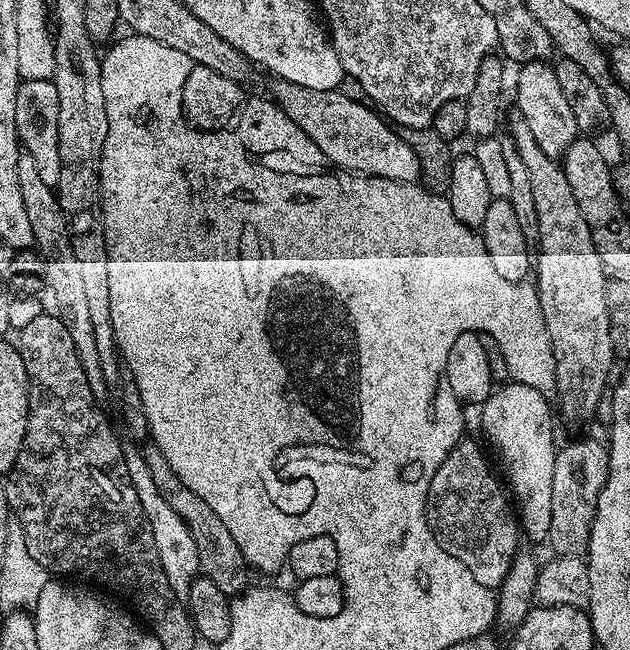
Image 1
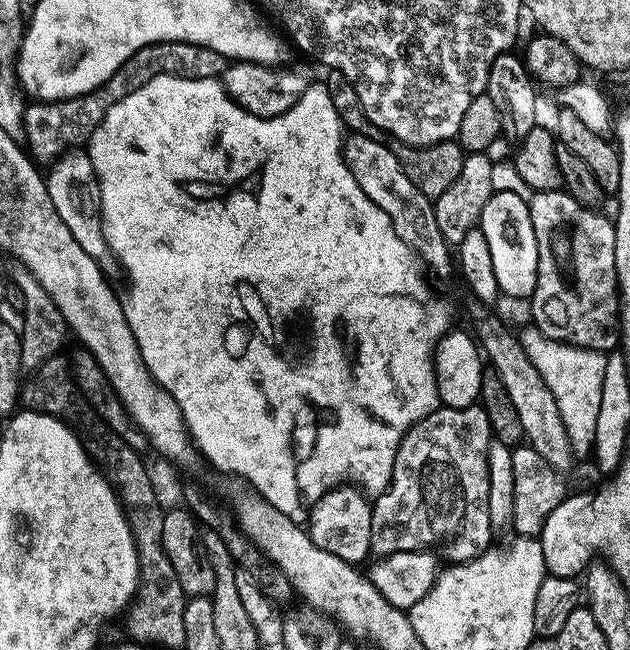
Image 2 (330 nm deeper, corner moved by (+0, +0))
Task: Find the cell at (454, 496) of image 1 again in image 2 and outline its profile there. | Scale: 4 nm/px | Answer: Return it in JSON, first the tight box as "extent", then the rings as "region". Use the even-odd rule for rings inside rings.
{"extent":[370,403,494,562],"region":[[[479,403],[471,404],[465,408],[445,408],[441,406],[429,412],[427,416],[423,416],[413,428],[410,428],[398,446],[398,454],[394,458],[394,470],[388,488],[379,493],[372,504],[372,517],[370,518],[371,555],[376,558],[383,558],[404,551],[439,550],[438,548],[441,548],[449,556],[449,561],[463,562],[472,560],[476,556],[483,556],[485,550],[493,547],[494,540],[492,540],[492,537],[494,537],[494,531],[490,524],[490,470],[488,469],[488,446],[493,438],[487,410]]]}

